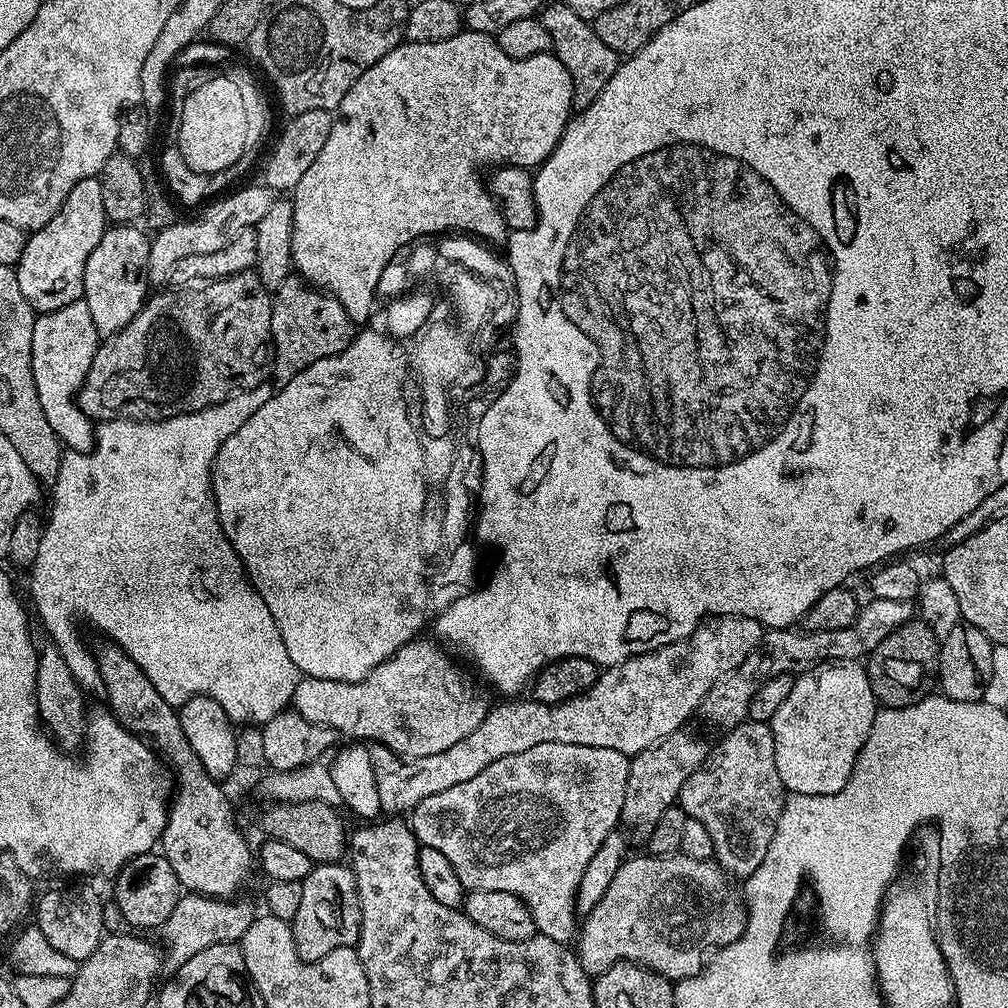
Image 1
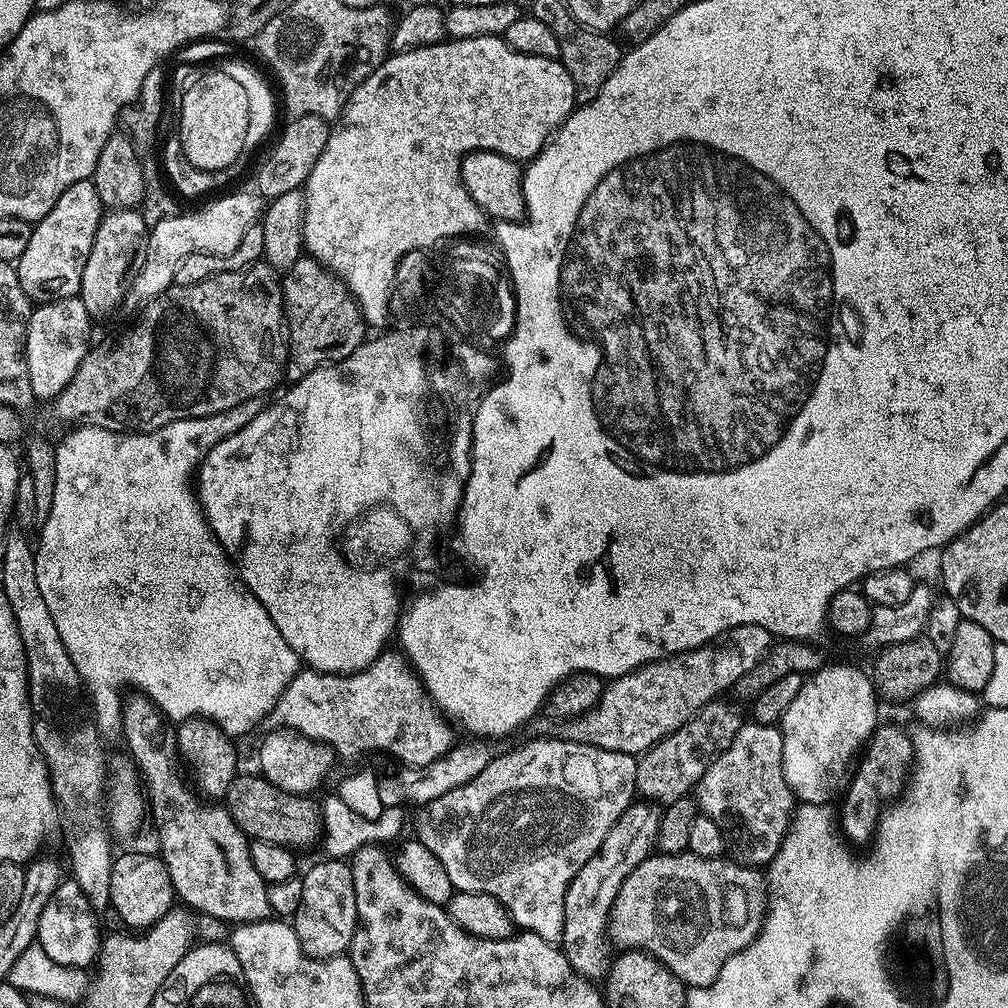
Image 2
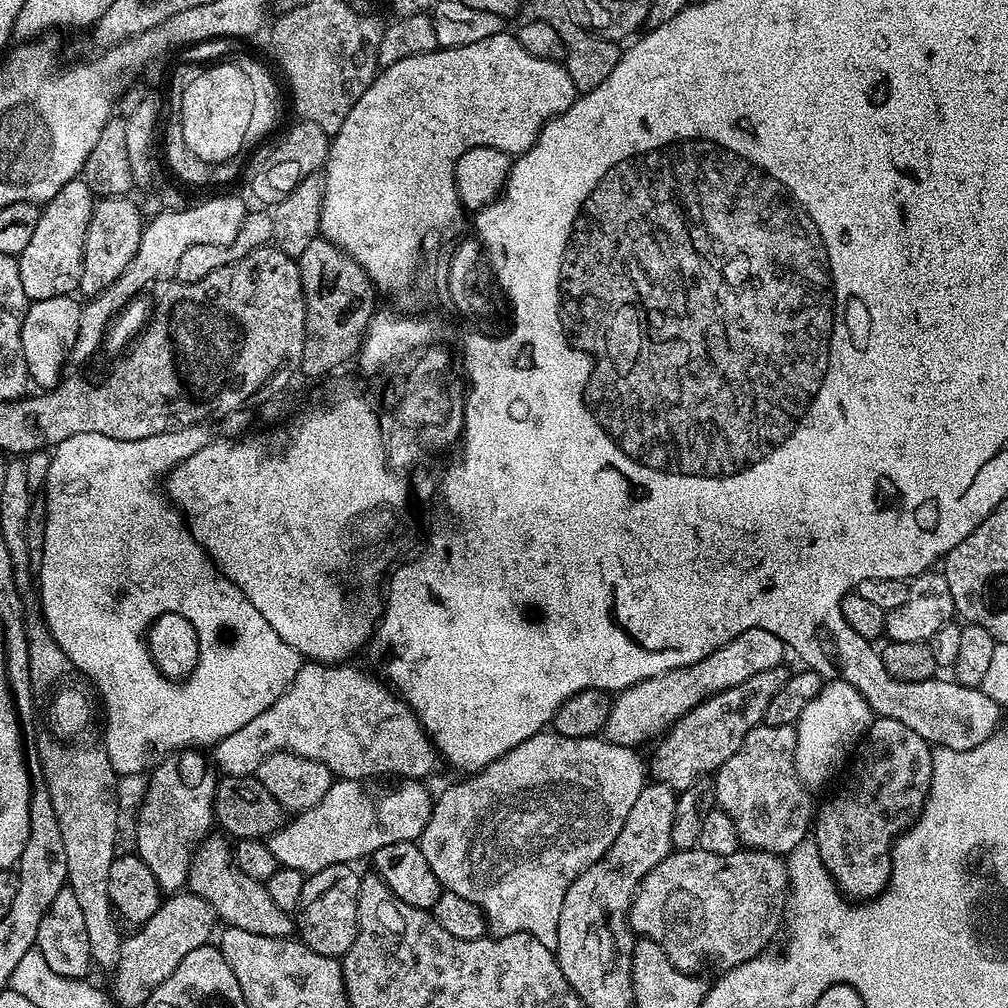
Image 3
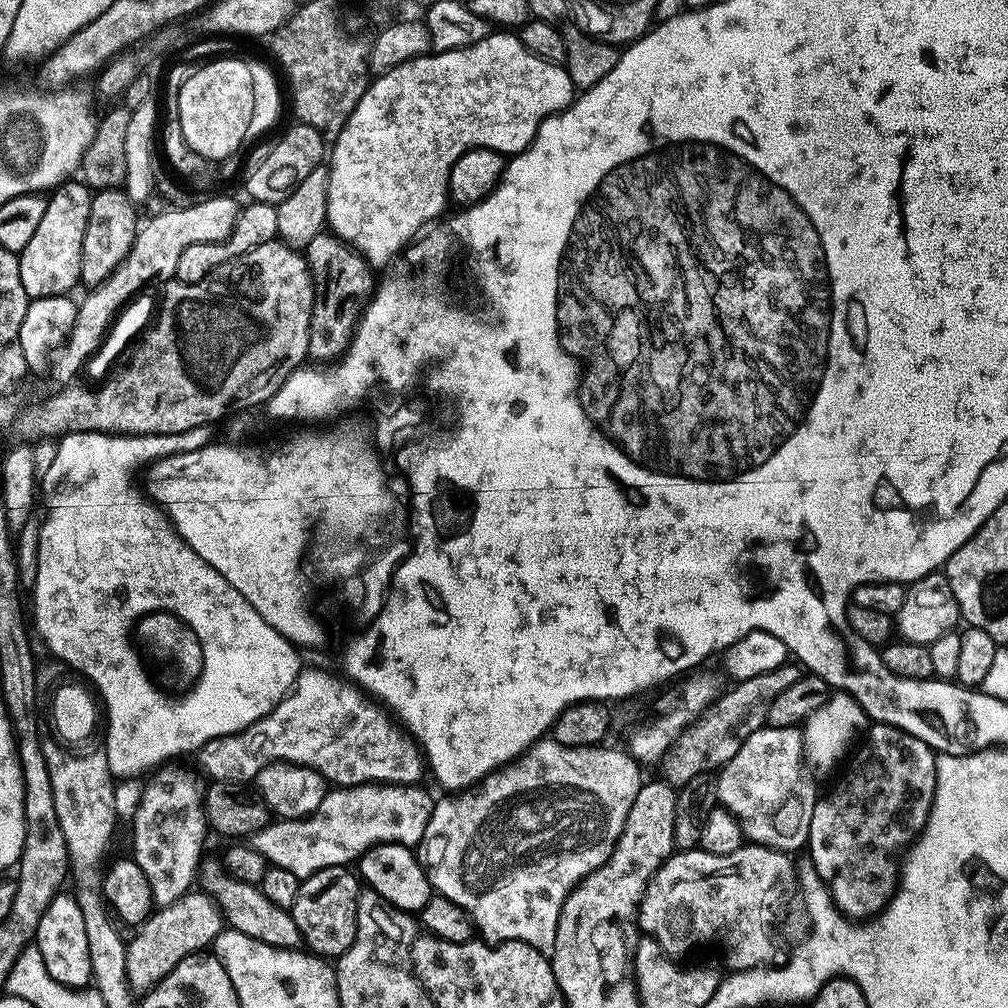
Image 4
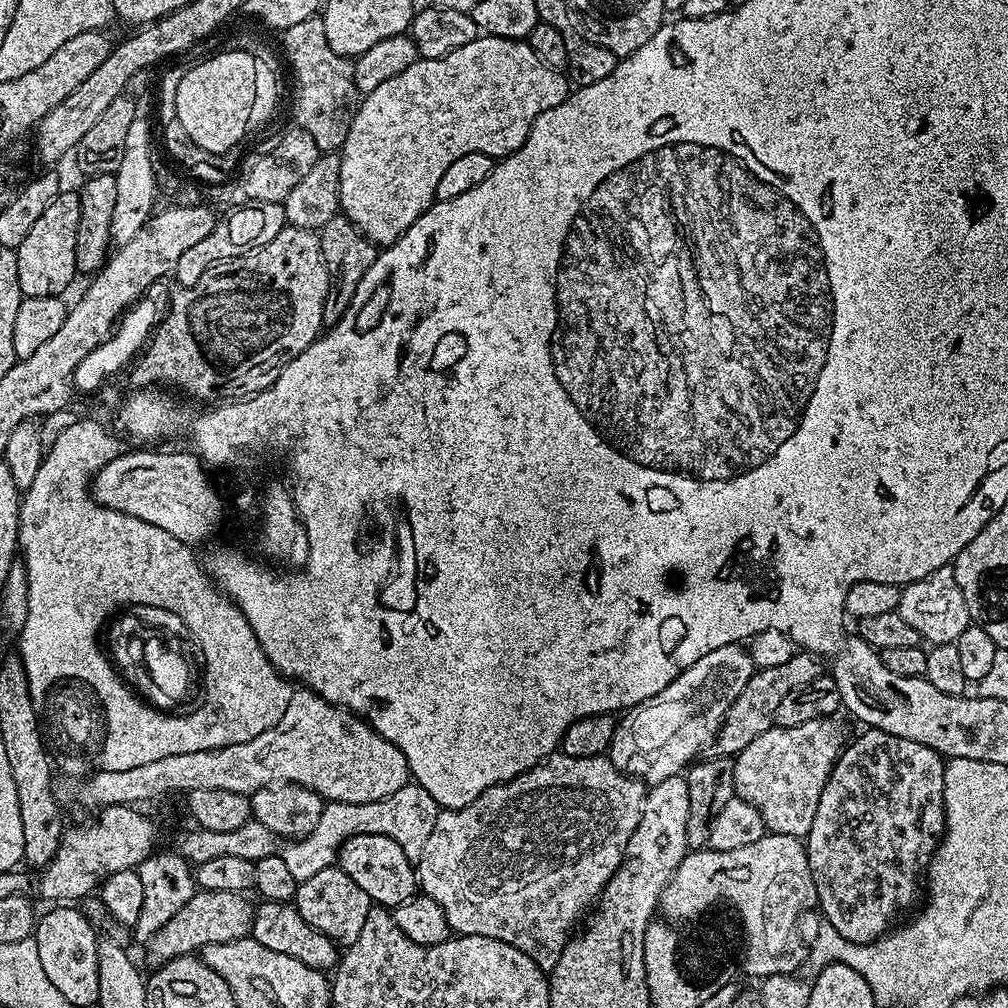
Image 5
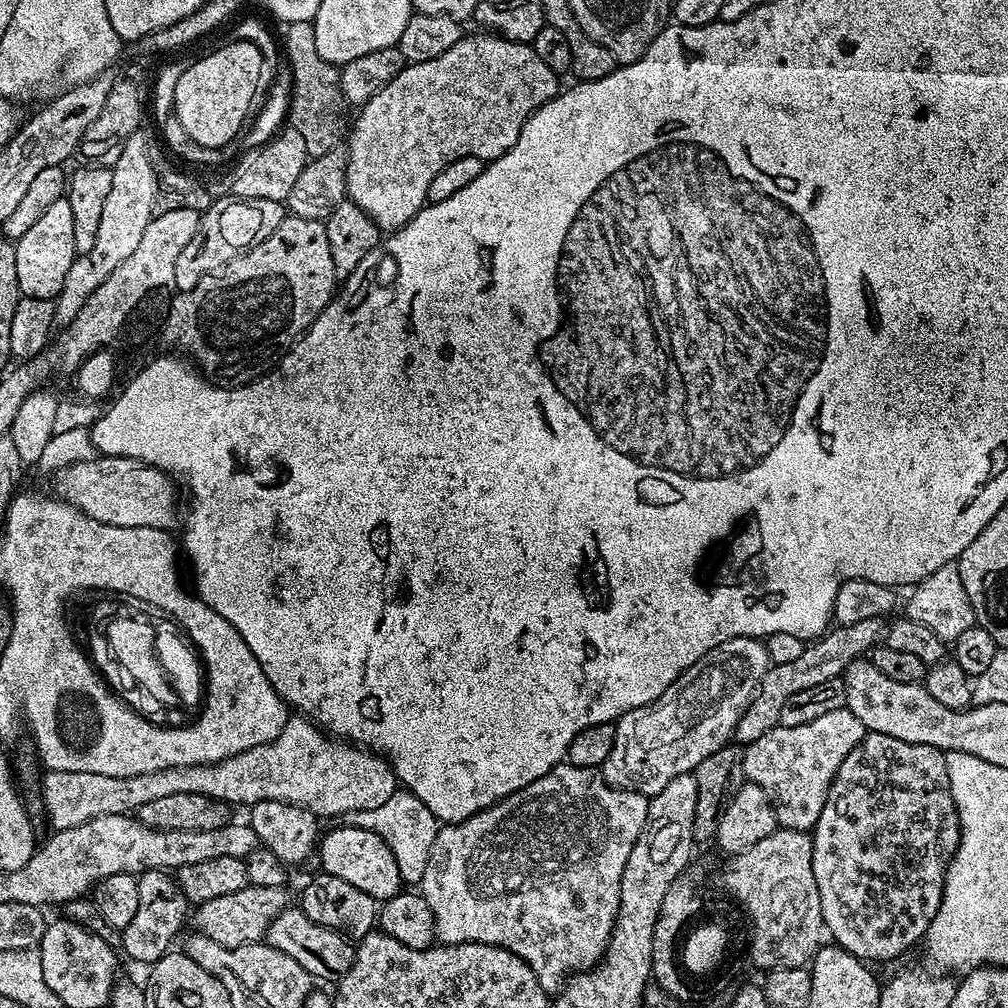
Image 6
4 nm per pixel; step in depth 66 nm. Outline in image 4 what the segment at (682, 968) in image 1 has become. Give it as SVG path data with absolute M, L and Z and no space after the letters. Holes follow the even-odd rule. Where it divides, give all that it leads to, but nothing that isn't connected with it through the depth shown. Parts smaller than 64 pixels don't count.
M745 843L743 848L734 850L734 854L710 854L699 847L687 850L673 851L672 857L664 862L663 867L656 871L656 877L648 884L644 892L644 898L640 903L640 915L638 923L647 935L652 936L662 946L662 950L667 956L681 958L691 950L695 944L704 944L707 940L712 940L715 936L720 936L724 943L724 952L728 955L729 969L732 972L745 972L751 968L762 968L769 963L768 960L776 952L776 923L784 916L784 911L788 908L788 903L792 900L792 895L798 892L798 864L792 861L793 857L787 852L779 852L776 848L768 848L765 844Z

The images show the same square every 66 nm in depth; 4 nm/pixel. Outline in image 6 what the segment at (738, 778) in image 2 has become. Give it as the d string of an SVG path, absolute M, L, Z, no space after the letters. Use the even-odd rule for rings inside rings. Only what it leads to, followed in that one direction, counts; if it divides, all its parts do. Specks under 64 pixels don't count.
M846 706L822 714L822 718L806 722L806 726L777 726L744 748L744 775L772 801L779 827L808 832L815 828L818 814L822 814L838 766L864 735L862 722Z

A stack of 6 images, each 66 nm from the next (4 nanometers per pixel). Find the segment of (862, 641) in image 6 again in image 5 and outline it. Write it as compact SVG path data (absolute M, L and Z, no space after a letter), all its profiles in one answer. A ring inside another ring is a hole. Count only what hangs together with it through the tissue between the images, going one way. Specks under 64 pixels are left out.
M800 650L792 655L790 662L782 662L782 666L770 666L753 671L746 690L738 694L734 706L730 706L724 724L718 730L714 741L715 755L734 758L742 750L746 750L746 746L750 746L750 742L754 742L758 734L766 734L766 730L773 728L776 722L774 710L778 710L782 698L786 698L790 690L798 690L798 686L814 682L814 678L822 674L820 664L821 661L817 657Z

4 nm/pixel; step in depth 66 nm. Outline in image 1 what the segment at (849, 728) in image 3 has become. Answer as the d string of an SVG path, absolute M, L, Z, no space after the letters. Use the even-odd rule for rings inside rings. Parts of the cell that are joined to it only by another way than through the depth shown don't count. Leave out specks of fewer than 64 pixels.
M827 660L824 664L812 664L805 672L797 675L794 690L790 690L786 702L782 702L782 706L774 713L774 718L770 721L770 727L774 734L774 766L778 766L778 778L782 778L785 789L794 796L829 796L831 792L840 792L844 789L846 782L852 777L858 754L874 726L877 711L878 701L870 686L868 669L863 663L854 660Z

